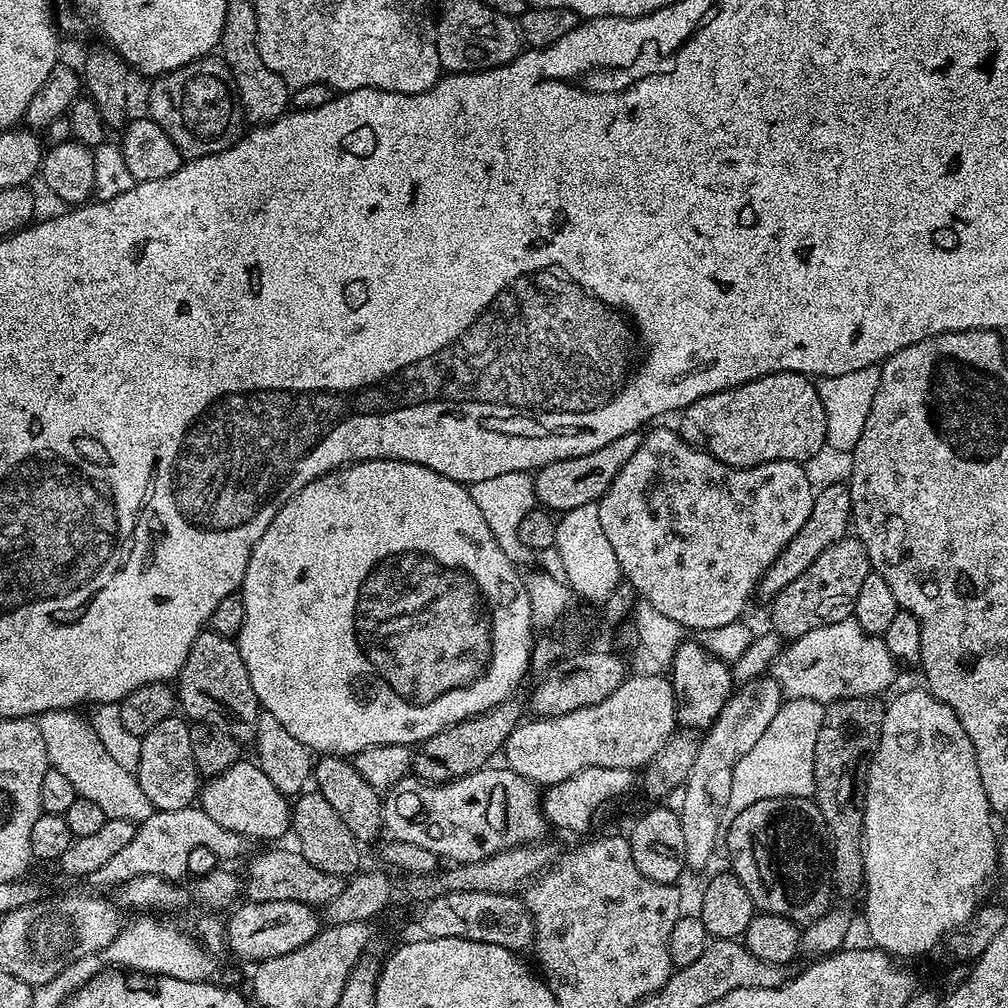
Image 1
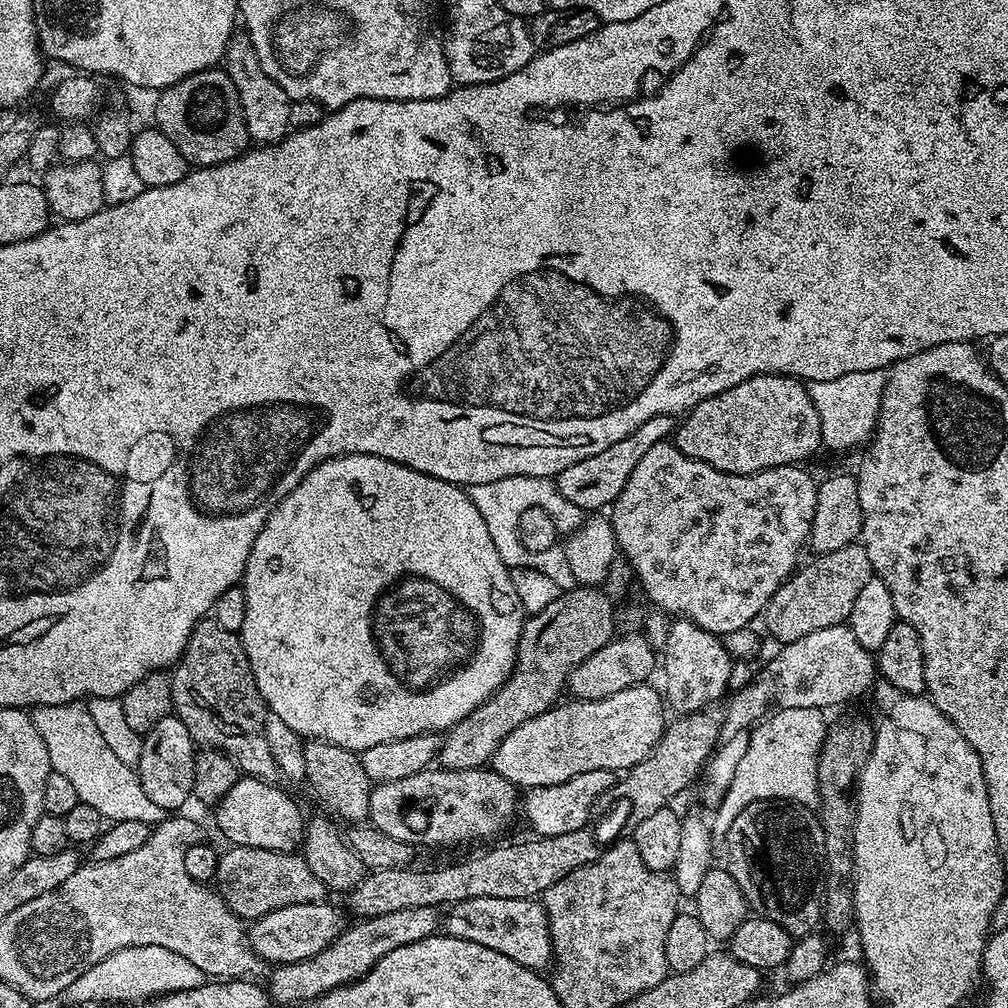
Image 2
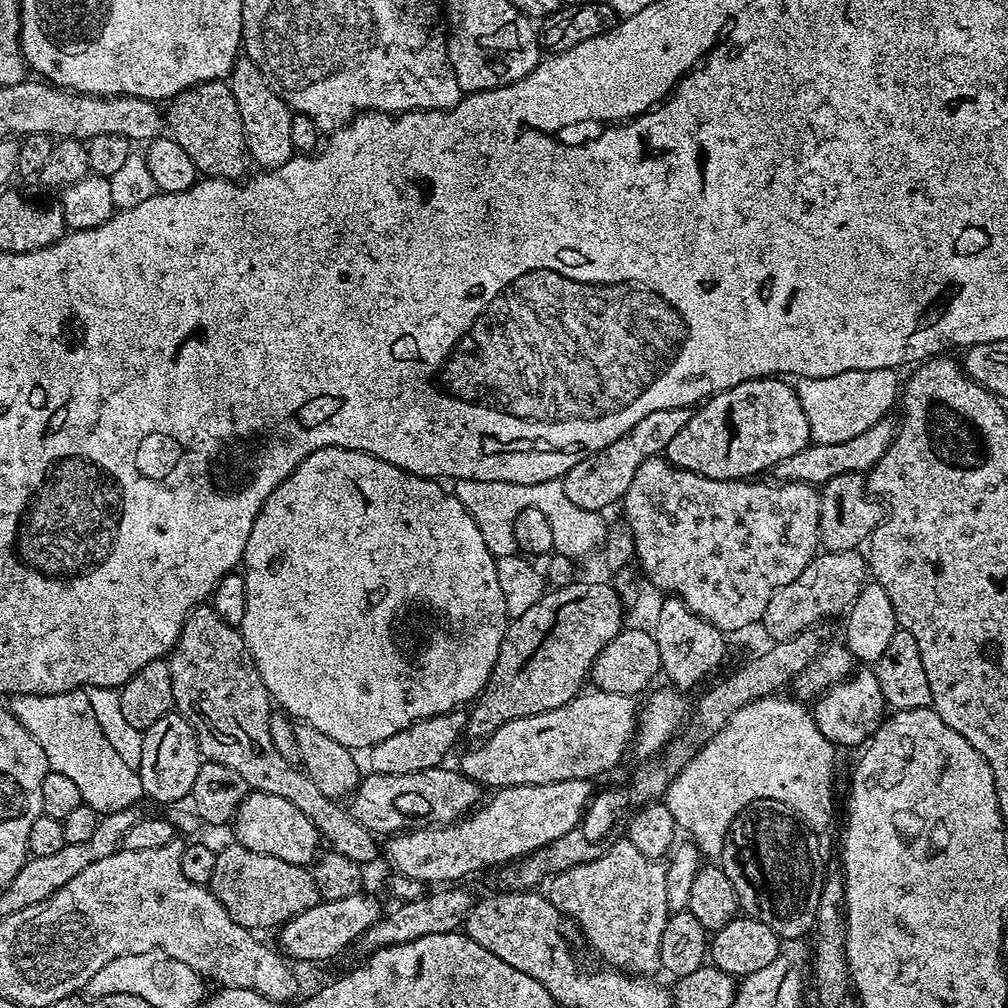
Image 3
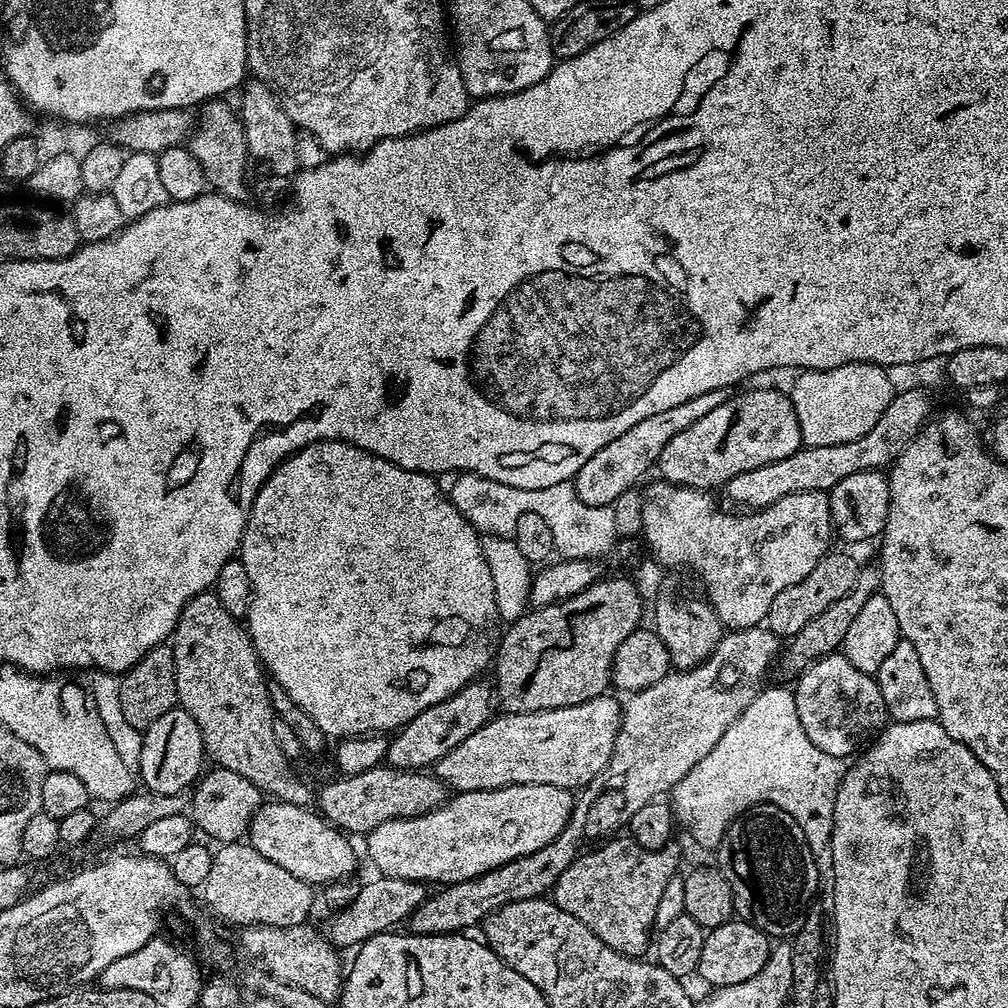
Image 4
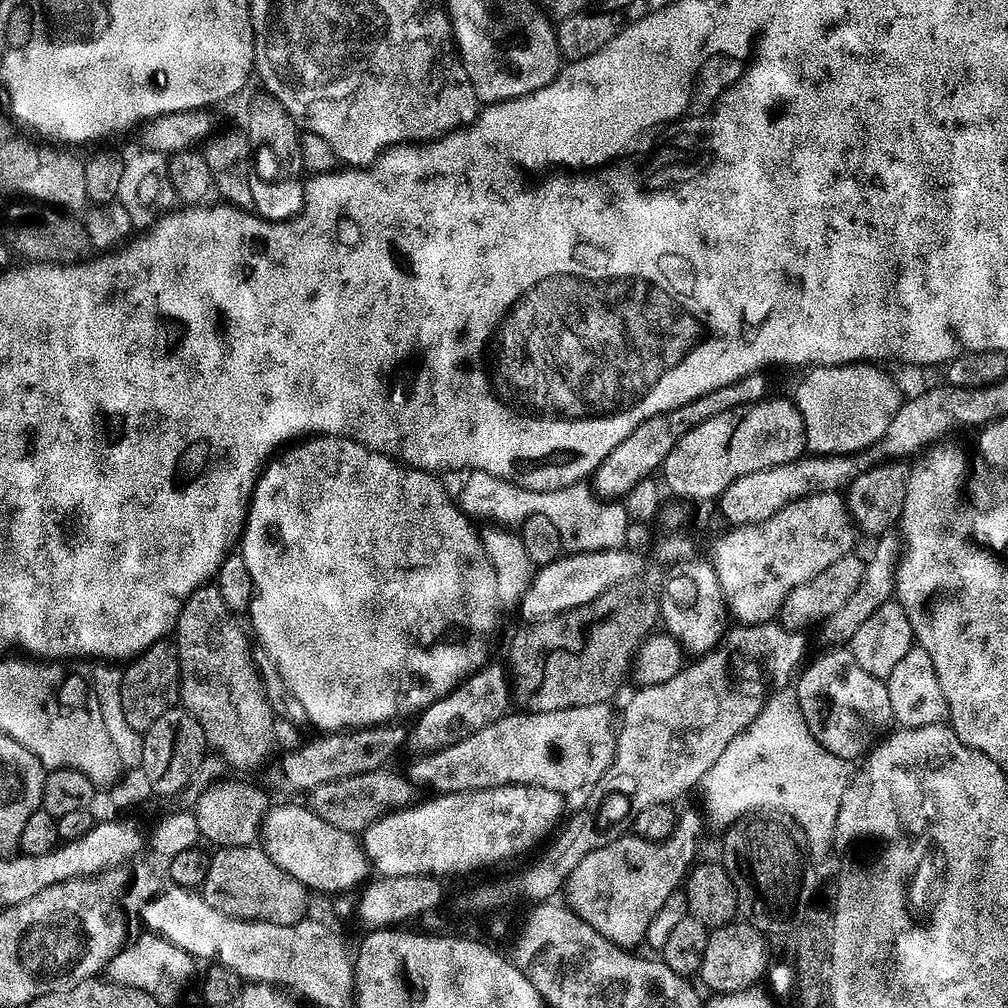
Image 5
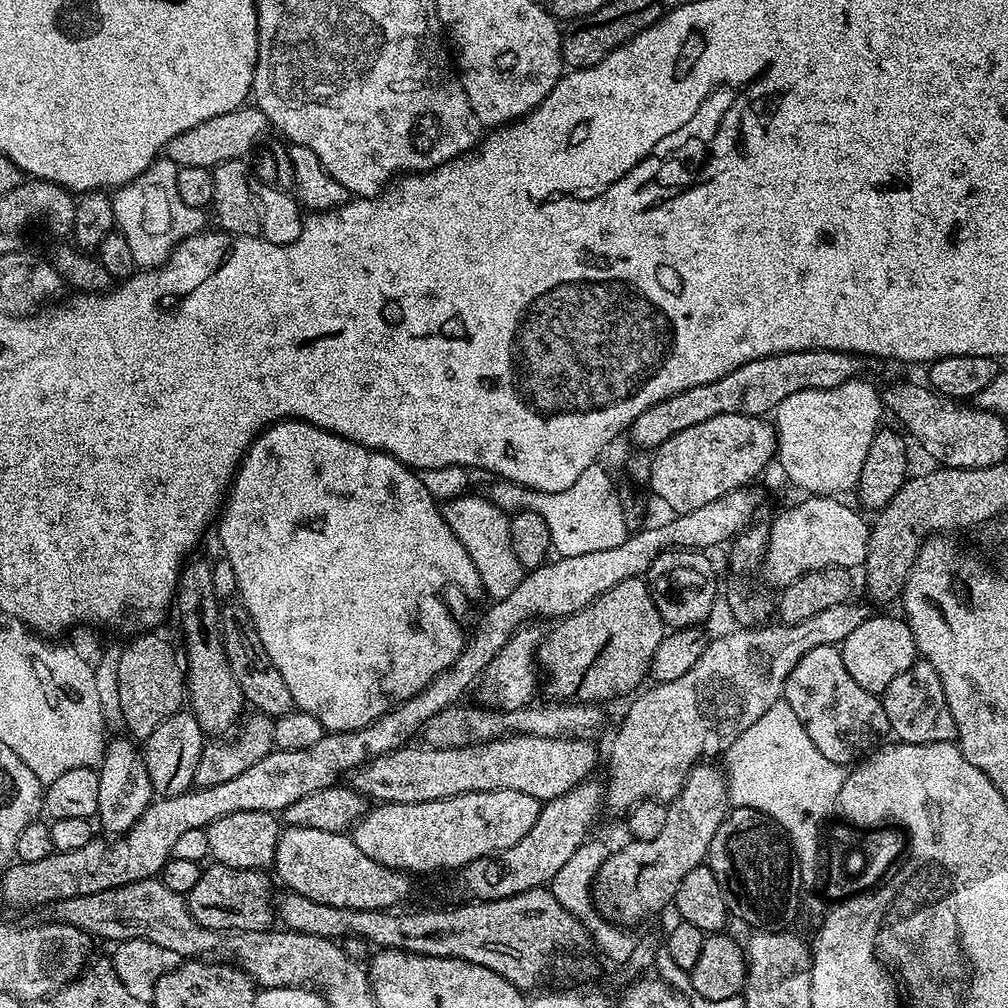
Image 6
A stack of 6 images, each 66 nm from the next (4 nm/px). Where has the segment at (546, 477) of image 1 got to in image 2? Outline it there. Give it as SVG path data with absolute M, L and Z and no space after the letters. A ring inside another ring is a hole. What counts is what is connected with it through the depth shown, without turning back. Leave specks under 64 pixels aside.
M655 416L650 422L642 422L638 430L626 434L622 442L614 442L614 446L606 446L606 450L598 450L590 458L582 458L582 462L574 462L574 466L566 466L554 483L562 498L566 502L574 502L574 506L585 510L607 509L622 494L630 474L634 472L634 466L642 459L642 454L650 450L650 446L658 446L665 443L673 435L674 420L671 416ZM592 508L592 509L591 509Z

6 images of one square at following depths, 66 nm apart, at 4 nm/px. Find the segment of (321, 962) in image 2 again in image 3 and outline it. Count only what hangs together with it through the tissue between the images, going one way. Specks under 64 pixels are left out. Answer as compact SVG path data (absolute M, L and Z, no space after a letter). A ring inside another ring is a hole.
M450 886L425 893L418 899L399 903L394 912L388 911L370 927L358 940L358 947L364 954L371 954L386 946L401 945L402 942L417 941L430 934L442 934L457 931L466 921L474 903L474 896L460 888Z

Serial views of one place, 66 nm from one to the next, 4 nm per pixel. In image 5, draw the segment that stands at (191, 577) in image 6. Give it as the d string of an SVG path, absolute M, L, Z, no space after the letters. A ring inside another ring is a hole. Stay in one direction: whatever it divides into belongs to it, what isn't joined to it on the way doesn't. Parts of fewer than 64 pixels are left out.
M209 582L195 588L186 598L176 619L174 643L180 663L180 704L202 726L208 748L223 758L227 765L236 768L256 768L274 749L272 722L274 715L264 694L261 673L256 673L252 656L248 650L248 640L240 629L237 617L222 602L222 594L215 583Z

